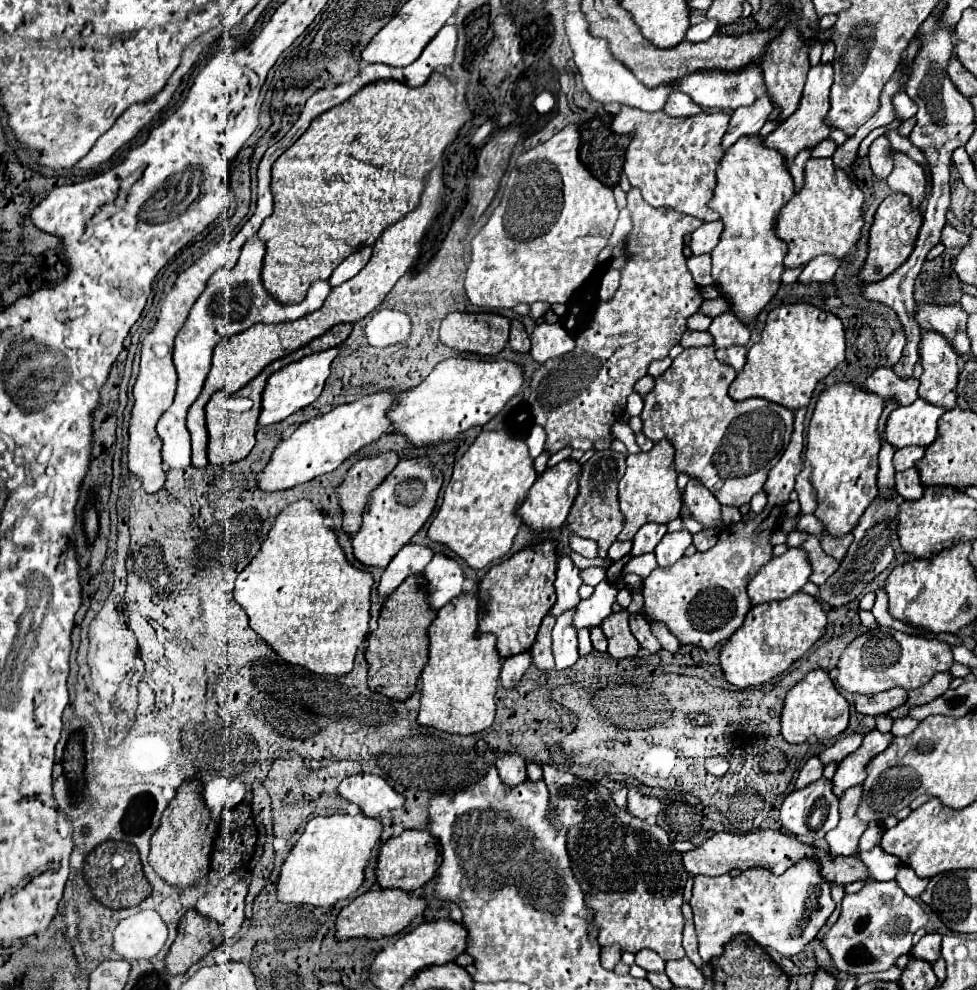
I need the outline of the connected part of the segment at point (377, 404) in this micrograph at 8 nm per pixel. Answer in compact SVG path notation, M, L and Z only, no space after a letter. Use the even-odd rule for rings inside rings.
M376 392L356 402L342 404L330 410L328 414L322 414L318 418L300 424L288 440L282 440L276 446L270 462L258 474L256 486L260 486L262 492L280 492L280 490L294 488L296 484L308 482L316 476L334 472L348 456L356 454L360 448L372 444L382 434L390 432L392 426L386 412L394 404L396 404L394 392Z

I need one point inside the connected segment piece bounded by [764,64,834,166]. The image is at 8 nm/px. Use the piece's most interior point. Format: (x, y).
(805, 128)

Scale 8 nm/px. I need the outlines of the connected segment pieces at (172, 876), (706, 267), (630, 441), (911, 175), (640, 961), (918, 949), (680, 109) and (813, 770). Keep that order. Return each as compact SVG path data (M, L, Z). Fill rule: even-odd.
M186 780L178 788L176 796L170 800L168 808L162 814L158 830L150 840L150 856L148 862L156 870L160 878L174 886L190 886L208 876L210 870L210 854L218 836L218 824L212 820L210 810L202 798L202 782Z
M702 254L702 256L690 256L688 258L688 270L694 278L694 282L698 286L710 286L712 284L712 276L710 276L710 254Z
M618 420L618 422L614 424L612 432L614 432L614 434L616 434L616 438L618 438L626 448L628 448L628 452L630 452L630 454L640 452L638 444L636 444L636 440L634 440L634 432L630 430L630 426L628 426L628 424L624 424L622 420Z
M894 152L894 170L888 176L888 186L894 192L904 192L912 198L912 206L920 206L926 190L924 168L902 152Z
M640 950L636 954L636 964L646 972L664 972L664 960L654 950Z
M926 934L918 944L912 946L910 956L934 964L938 960L938 956L940 956L940 942L942 942L940 934Z
M672 92L672 96L668 96L668 104L664 104L662 110L668 116L692 116L702 112L702 108L694 104L694 100L690 96L684 96L682 92Z
M812 756L812 758L804 764L804 768L800 770L798 780L796 780L796 784L794 784L794 790L812 784L816 778L818 778L818 780L822 778L822 762L818 760L818 756Z

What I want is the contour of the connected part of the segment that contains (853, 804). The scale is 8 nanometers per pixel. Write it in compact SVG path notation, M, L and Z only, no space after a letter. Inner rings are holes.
M854 786L848 788L840 800L840 824L826 834L828 852L832 852L832 858L858 854L858 840L862 832L868 828L868 824L856 816L856 808L860 806L860 796L862 796L862 786Z

